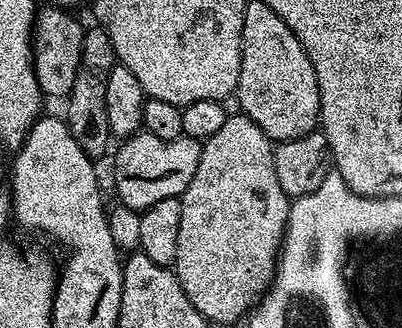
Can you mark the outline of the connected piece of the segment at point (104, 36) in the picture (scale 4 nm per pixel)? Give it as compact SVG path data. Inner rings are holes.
M98 26L88 27L81 42L81 66L77 66L73 90L65 98L65 119L73 138L77 138L77 146L81 146L81 150L85 150L85 154L92 158L105 155L107 143L112 143L113 140L109 118L105 118L105 82L109 82L109 74L116 63L113 42L109 42L107 31Z

